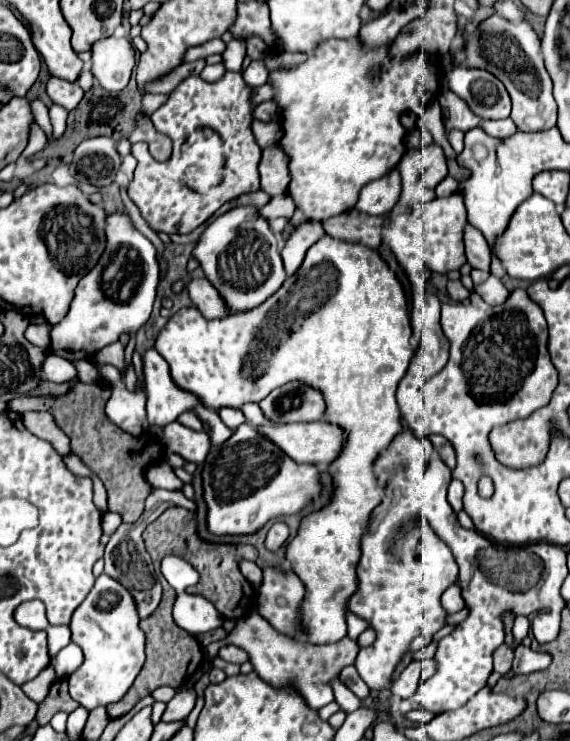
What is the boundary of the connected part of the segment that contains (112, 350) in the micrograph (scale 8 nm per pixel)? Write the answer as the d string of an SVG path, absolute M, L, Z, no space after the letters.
M120 341L112 343L112 345L106 345L104 349L100 349L94 357L94 363L98 365L114 365L118 371L122 371L126 365L124 365L124 347Z

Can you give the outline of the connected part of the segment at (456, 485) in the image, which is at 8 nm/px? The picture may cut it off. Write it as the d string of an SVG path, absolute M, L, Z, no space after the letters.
M452 479L450 487L448 487L448 503L452 505L454 513L462 511L462 497L464 497L464 485L456 479Z

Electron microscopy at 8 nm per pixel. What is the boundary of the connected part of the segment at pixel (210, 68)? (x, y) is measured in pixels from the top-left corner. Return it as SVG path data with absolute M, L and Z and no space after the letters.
M218 63L218 65L206 65L206 67L204 67L204 71L200 73L200 77L212 83L212 81L222 79L222 77L224 77L224 73L226 73L226 67L224 67L222 63Z

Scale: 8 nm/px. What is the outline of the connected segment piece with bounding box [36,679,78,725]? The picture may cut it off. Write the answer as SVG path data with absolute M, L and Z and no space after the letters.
M60 679L60 681L56 681L56 685L50 687L50 693L48 693L46 699L38 705L36 721L38 721L38 725L46 725L58 711L72 713L76 707L78 707L78 703L74 703L74 699L70 697L66 679Z

